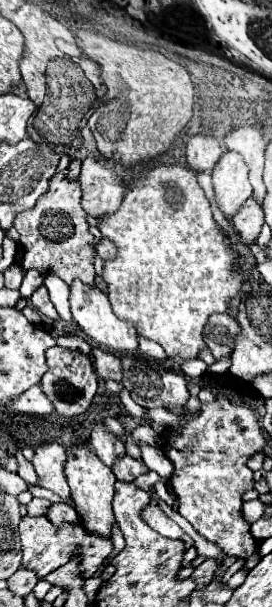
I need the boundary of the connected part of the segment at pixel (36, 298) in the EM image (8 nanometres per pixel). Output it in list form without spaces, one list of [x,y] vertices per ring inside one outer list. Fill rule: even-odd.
[[[44,285],[38,287],[38,289],[32,293],[30,301],[32,301],[32,307],[38,309],[38,311],[40,311],[42,315],[46,315],[48,319],[58,319],[58,317],[60,317],[58,311],[54,309],[54,305],[52,305],[52,301],[50,301],[50,297],[48,297],[48,289],[46,289]]]

